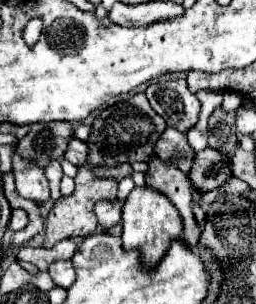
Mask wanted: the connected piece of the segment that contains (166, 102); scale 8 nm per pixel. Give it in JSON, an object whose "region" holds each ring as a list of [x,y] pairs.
{"region":[[[173,80],[165,84],[151,84],[145,90],[151,108],[165,118],[167,126],[187,134],[199,120],[201,104],[193,92],[189,92],[185,80]]]}

